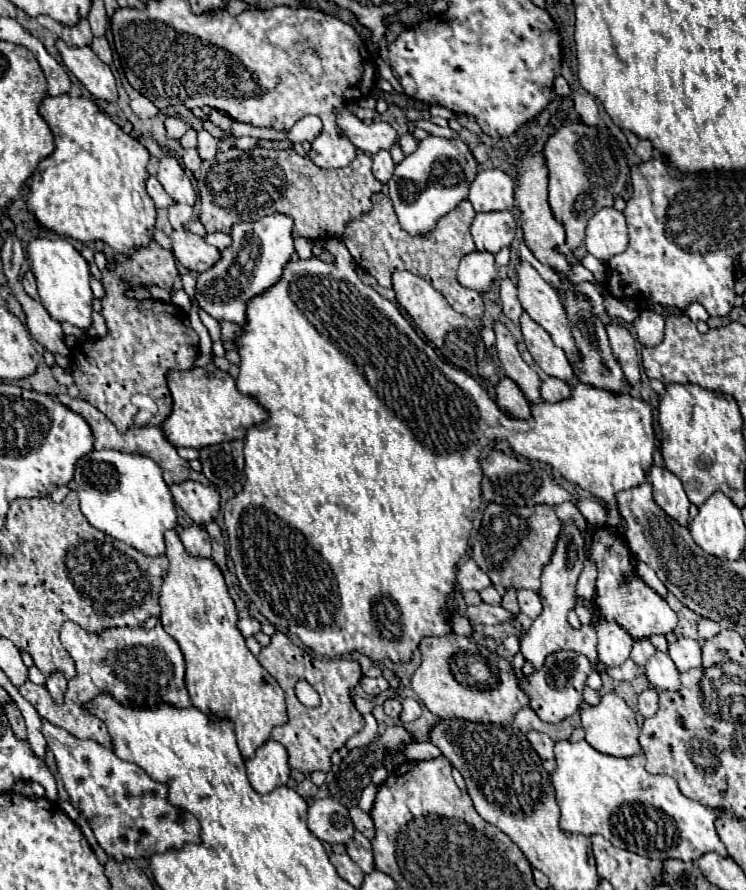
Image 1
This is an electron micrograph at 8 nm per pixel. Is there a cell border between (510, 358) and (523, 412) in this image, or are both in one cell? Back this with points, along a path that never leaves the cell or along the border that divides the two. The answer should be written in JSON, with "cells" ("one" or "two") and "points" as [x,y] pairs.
{"cells":"two","points":[[505,376],[518,383],[524,395],[526,395],[526,399],[531,404]]}

